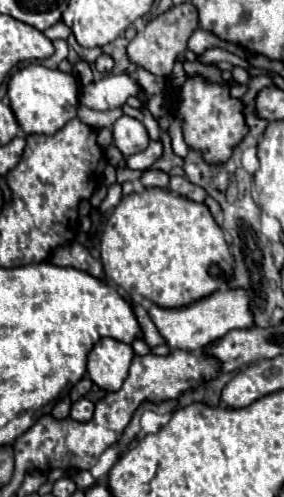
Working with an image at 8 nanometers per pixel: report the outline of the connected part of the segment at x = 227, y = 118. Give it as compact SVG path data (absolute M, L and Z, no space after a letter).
M201 78L185 80L185 84L179 88L179 104L175 106L175 114L185 120L183 134L189 148L201 150L207 162L225 162L231 156L231 148L241 142L241 138L247 132L243 114L241 114L241 102L229 98L229 88L219 84L207 84Z

